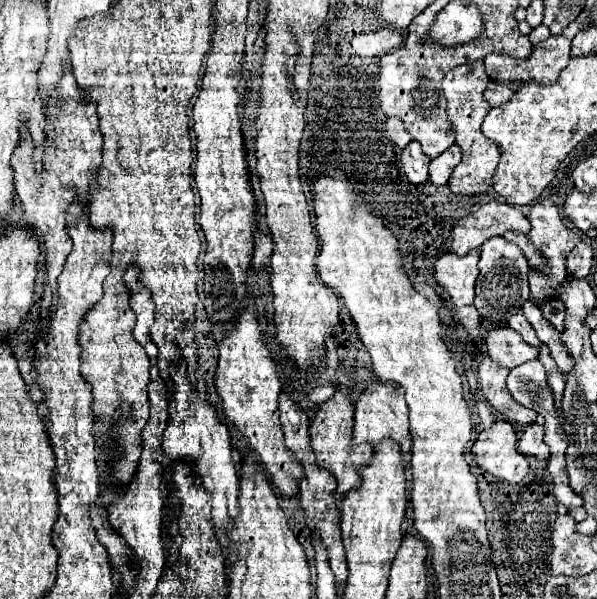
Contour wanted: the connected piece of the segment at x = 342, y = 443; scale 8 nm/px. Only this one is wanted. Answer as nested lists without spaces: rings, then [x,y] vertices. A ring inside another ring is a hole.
[[[338,386],[334,390],[334,396],[318,408],[316,418],[310,424],[310,438],[312,438],[312,450],[316,454],[316,464],[330,470],[336,476],[336,480],[338,480],[338,490],[336,490],[338,500],[348,490],[354,490],[354,488],[360,486],[360,476],[358,476],[356,470],[360,466],[368,464],[370,458],[372,458],[370,444],[360,444],[358,448],[354,448],[352,426],[354,426],[354,404],[348,398],[348,388]]]

